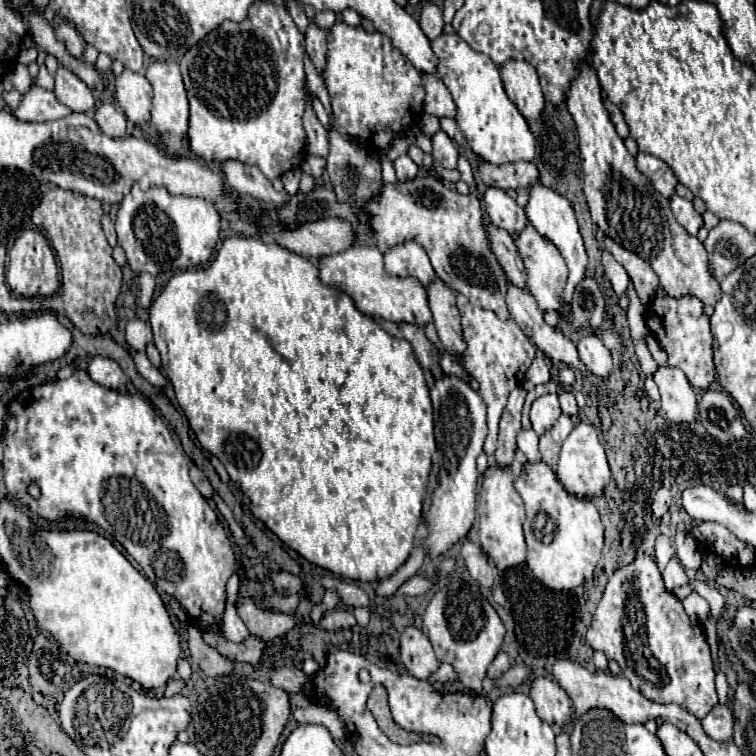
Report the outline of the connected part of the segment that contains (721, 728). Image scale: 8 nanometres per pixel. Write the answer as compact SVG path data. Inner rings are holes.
M713 706L701 720L701 726L713 740L727 742L733 738L733 712L727 706Z

